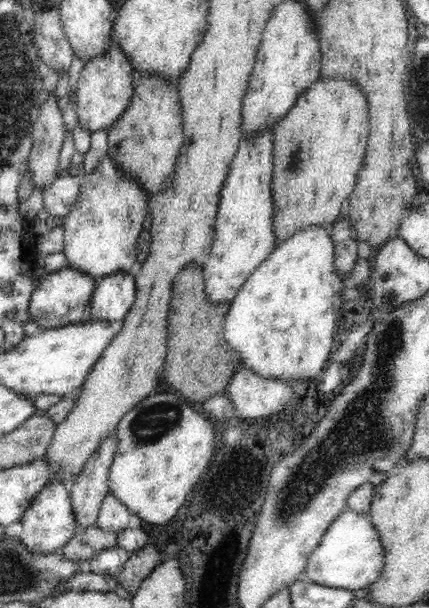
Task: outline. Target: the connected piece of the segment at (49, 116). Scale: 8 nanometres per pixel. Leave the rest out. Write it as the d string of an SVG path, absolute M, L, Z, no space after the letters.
M53 93L48 96L45 95L45 99L46 101L43 101L35 123L32 135L35 139L35 147L32 147L31 163L28 165L32 186L34 186L34 190L38 190L40 193L59 177L57 170L60 163L60 151L64 145L64 135L66 135L63 110L58 108L58 97L56 98Z

